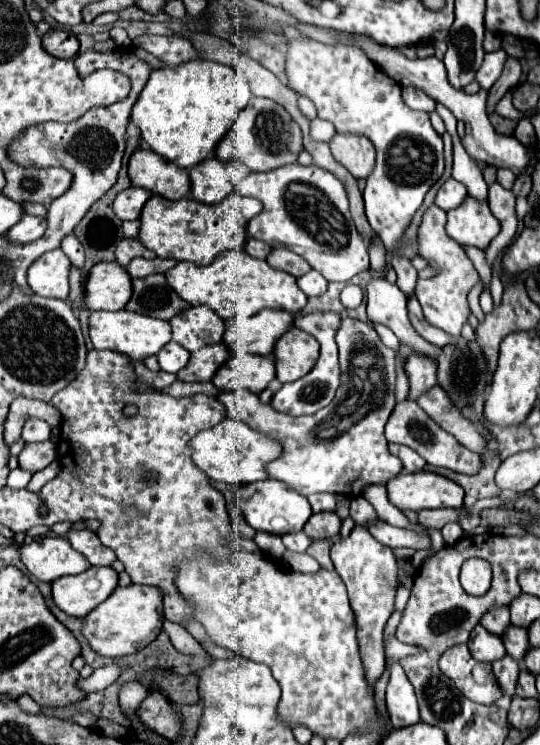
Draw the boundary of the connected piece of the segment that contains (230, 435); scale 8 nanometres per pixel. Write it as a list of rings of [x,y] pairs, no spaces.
[[[223,419],[219,425],[197,433],[189,441],[189,447],[193,449],[193,455],[191,455],[193,463],[211,481],[223,481],[231,485],[247,485],[253,481],[267,479],[265,465],[277,459],[277,453],[281,453],[281,449],[277,449],[277,441],[269,441],[263,433],[233,419]]]

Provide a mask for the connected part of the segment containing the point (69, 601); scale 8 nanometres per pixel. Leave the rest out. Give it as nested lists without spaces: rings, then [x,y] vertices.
[[[89,567],[81,575],[61,577],[51,583],[55,605],[67,615],[83,619],[117,587],[113,567]]]

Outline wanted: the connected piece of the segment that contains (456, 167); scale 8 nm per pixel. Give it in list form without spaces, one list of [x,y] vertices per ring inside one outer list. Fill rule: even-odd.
[[[453,137],[453,153],[455,153],[455,163],[453,163],[453,179],[457,179],[459,183],[463,183],[467,187],[467,191],[479,199],[487,197],[487,185],[483,181],[483,173],[479,169],[479,165],[465,153],[459,137]]]

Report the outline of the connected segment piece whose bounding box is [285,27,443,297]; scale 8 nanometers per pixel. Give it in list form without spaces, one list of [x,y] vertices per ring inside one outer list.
[[[289,27],[285,37],[285,73],[289,89],[309,97],[317,107],[317,117],[333,123],[337,133],[357,133],[375,145],[377,165],[367,177],[363,191],[365,215],[371,229],[385,243],[389,255],[393,255],[397,287],[407,297],[413,297],[417,271],[409,259],[395,257],[395,247],[413,213],[421,207],[425,193],[443,173],[443,141],[431,127],[429,115],[425,111],[409,109],[401,99],[399,85],[381,73],[381,69],[377,69],[377,65],[373,65],[359,49],[319,43],[295,27]]]

